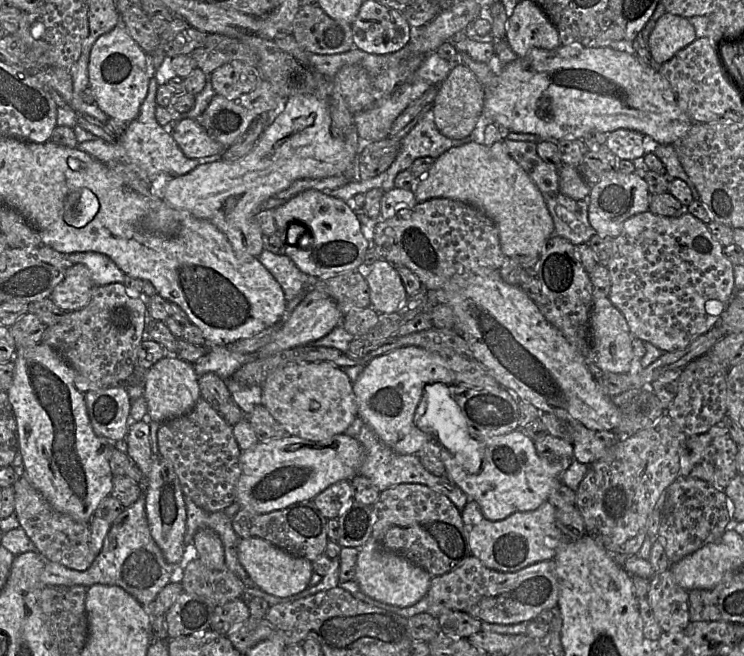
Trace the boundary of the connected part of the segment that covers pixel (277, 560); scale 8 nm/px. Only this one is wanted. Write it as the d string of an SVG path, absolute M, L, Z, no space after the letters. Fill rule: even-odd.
M257 537L240 538L238 542L238 558L252 581L264 592L277 597L293 596L309 586L313 573L312 562L296 557L270 542Z

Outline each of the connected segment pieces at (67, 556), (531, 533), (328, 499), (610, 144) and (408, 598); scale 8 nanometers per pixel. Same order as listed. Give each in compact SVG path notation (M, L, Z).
M25 476L12 485L14 489L14 514L20 528L35 545L37 552L46 560L69 569L84 571L93 563L97 554L90 548L89 523L74 520L67 514L55 510Z
M470 501L462 510L462 521L468 537L471 553L489 569L513 573L542 561L554 560L558 549L568 539L556 524L556 508L548 501L533 511L516 512L500 521L486 519L476 501Z
M350 480L336 482L320 492L314 503L327 519L338 518L346 505L353 500Z
M618 129L608 134L605 145L618 159L635 161L649 151L649 143L649 139L639 132Z
M372 537L359 548L355 581L361 591L386 604L408 607L426 596L432 576L403 557L383 549Z

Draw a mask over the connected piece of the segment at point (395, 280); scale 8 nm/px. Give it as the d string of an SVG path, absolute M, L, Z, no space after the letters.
M380 259L363 274L369 288L371 305L380 314L397 311L407 299L403 282L396 266Z

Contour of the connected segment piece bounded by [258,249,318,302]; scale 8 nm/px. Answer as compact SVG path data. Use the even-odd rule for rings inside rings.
M263 249L258 258L281 285L287 302L294 299L307 287L309 289L315 286L318 281L303 273L285 254L277 255Z

